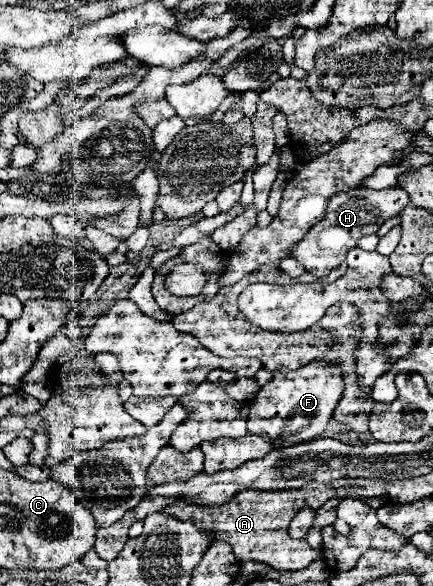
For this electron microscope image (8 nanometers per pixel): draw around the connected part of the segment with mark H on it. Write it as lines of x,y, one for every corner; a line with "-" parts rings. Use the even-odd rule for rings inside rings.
361,188
361,192
339,192
337,196
331,196
325,218
317,222
299,244
293,246
291,258
305,264
307,272
323,278
345,260
347,252
357,246
359,238
375,234
387,218
397,216
407,204
409,196
403,188
385,188
385,190

